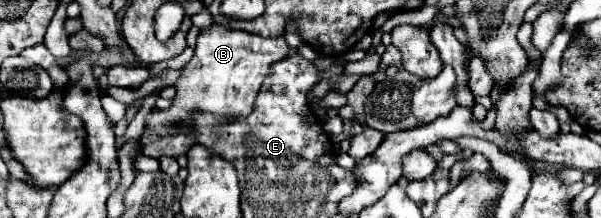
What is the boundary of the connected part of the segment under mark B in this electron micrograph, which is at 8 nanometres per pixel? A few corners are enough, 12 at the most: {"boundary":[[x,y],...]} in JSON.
{"boundary":[[201,29],[167,111],[145,125],[175,133],[193,111],[249,115],[283,37]]}

